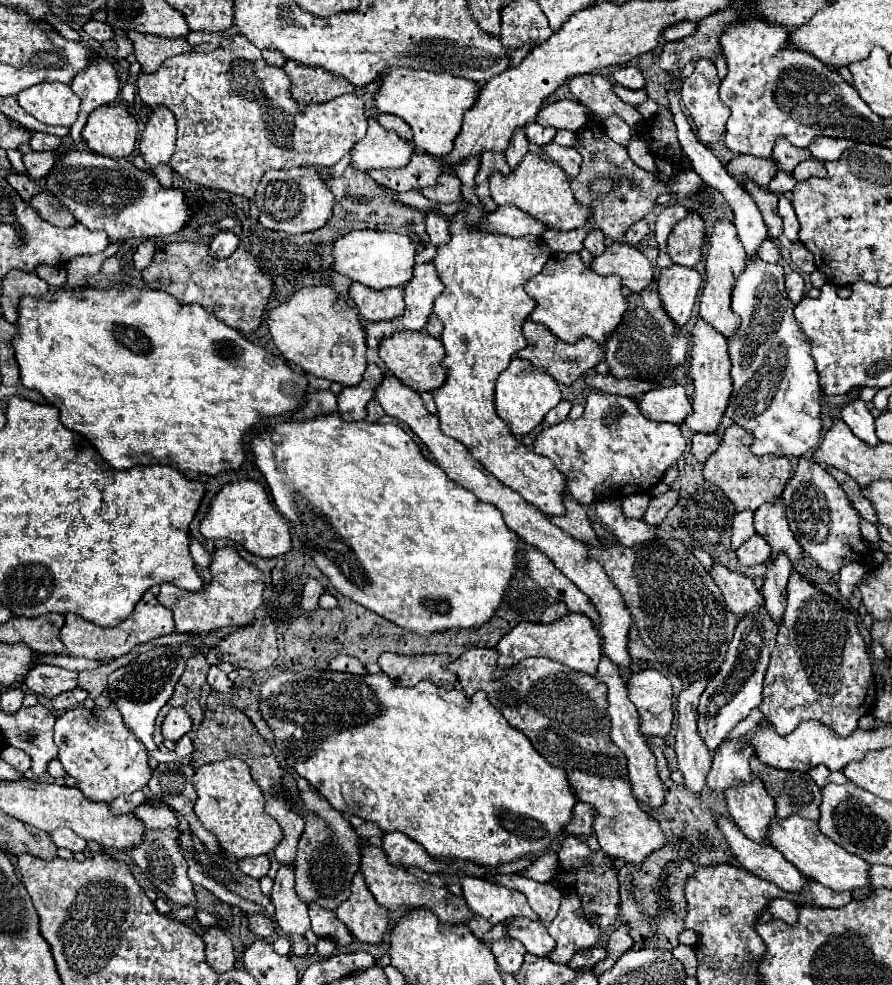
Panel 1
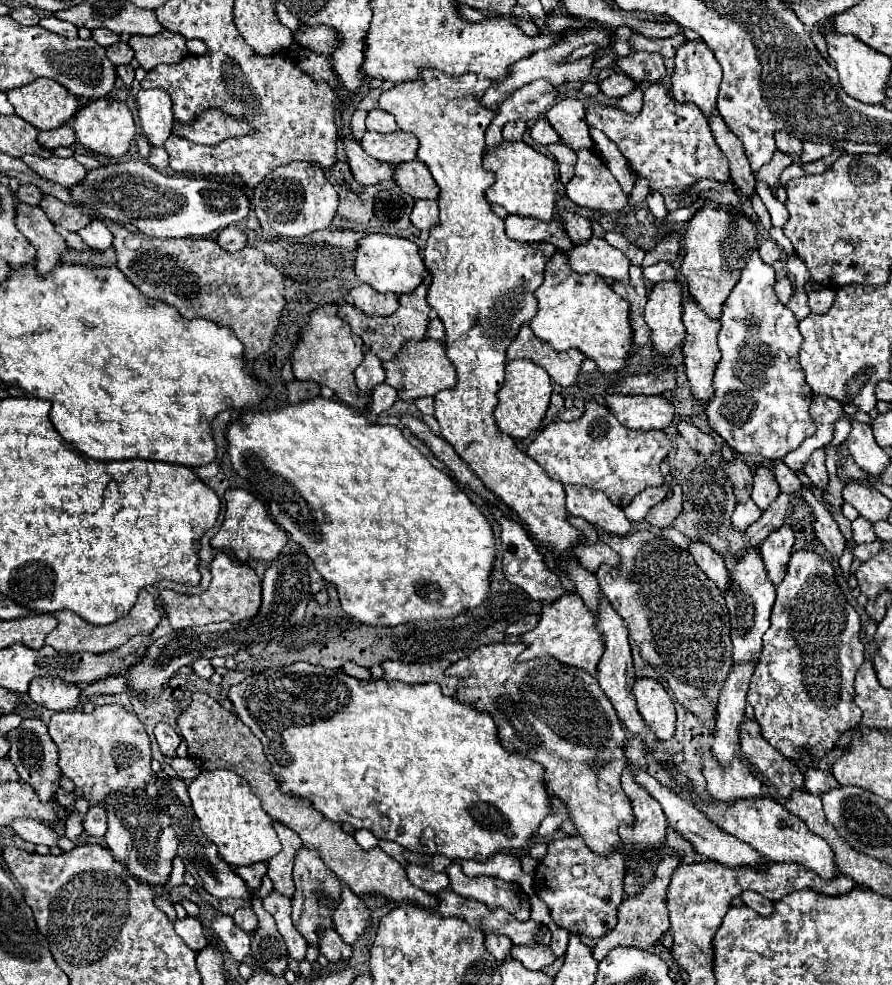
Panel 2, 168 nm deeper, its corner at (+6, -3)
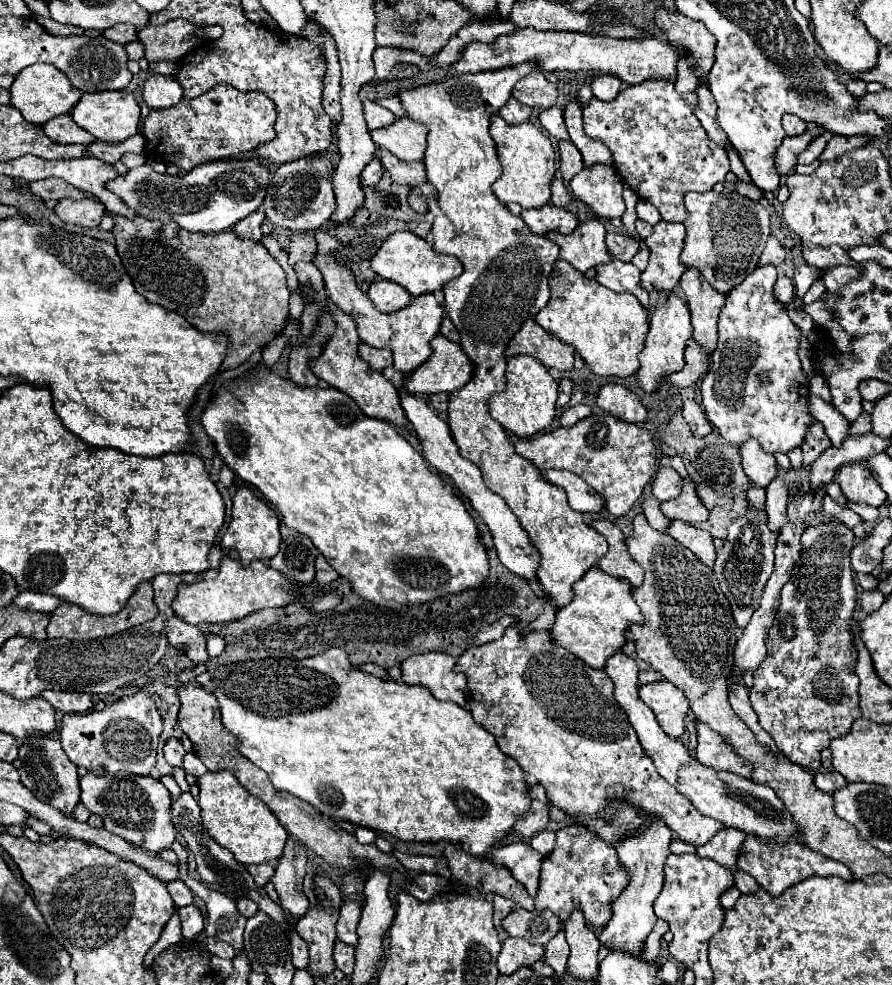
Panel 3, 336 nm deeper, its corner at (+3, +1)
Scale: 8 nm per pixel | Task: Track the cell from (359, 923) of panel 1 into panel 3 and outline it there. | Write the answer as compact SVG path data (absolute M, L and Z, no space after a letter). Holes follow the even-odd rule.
M345 902L341 906L339 922L337 922L337 938L345 944L355 946L359 936L357 936L357 926L361 920L361 906L357 902Z

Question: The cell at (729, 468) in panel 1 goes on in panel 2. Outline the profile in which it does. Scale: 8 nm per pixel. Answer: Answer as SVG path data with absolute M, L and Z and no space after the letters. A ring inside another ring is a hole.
M738 454L734 456L734 462L722 460L722 468L726 470L726 476L734 484L736 498L746 500L750 496L750 490L752 490L752 468Z

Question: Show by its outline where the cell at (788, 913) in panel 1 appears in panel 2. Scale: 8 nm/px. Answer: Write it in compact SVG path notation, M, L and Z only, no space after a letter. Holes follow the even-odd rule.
M746 890L746 892L740 894L740 898L742 898L742 902L744 902L746 906L750 906L752 910L756 910L758 914L762 914L762 916L772 914L772 902L766 900L762 894L752 892L752 890Z

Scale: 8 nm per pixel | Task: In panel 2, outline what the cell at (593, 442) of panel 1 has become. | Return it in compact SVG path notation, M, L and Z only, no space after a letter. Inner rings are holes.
M590 402L576 422L552 422L546 426L526 454L534 458L550 478L564 482L586 482L602 490L612 504L624 508L630 500L648 486L662 486L664 476L658 464L668 456L672 442L662 430L630 430L622 426L606 406Z

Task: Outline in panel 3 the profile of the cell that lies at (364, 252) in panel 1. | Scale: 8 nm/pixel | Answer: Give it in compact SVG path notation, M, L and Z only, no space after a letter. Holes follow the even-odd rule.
M393 232L391 236L387 236L387 240L381 244L377 254L373 256L371 268L379 278L401 284L413 296L441 290L445 282L457 278L463 272L461 262L457 262L451 256L437 254L431 248L431 244L427 244L423 238L415 236L413 232Z

